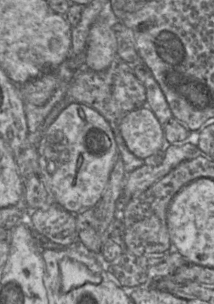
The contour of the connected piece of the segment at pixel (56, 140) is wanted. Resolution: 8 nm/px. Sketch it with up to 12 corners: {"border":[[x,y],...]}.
{"border":[[69,103],[37,146],[40,178],[74,215],[118,156],[95,109]]}

